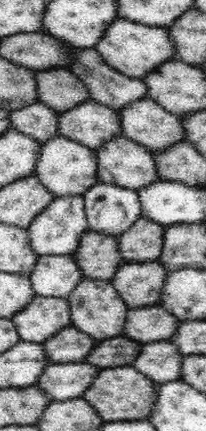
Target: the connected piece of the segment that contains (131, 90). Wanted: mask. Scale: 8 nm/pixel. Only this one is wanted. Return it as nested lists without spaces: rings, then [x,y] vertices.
[[[72,46],[73,58],[70,59],[71,67],[69,71],[73,76],[79,77],[83,84],[89,90],[90,99],[97,103],[106,105],[111,109],[121,109],[124,105],[130,104],[132,101],[148,97],[149,88],[147,84],[139,78],[131,78],[125,76],[123,73],[117,72],[115,69],[109,67],[101,54],[93,49],[81,49]]]

